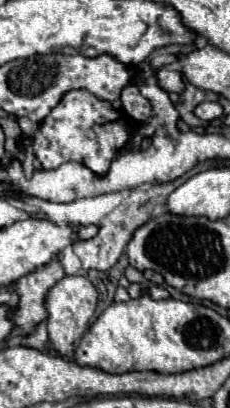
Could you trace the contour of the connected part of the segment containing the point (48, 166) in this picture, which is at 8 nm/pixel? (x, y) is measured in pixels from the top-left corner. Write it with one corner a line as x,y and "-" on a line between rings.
71,89
61,97
57,107
39,123
39,129
25,137
31,139
29,149
39,163
39,169
51,171
67,161
77,161
93,173
105,177
113,159
117,159
135,137
135,129
133,121
125,111
113,109
109,101
101,101
87,89

